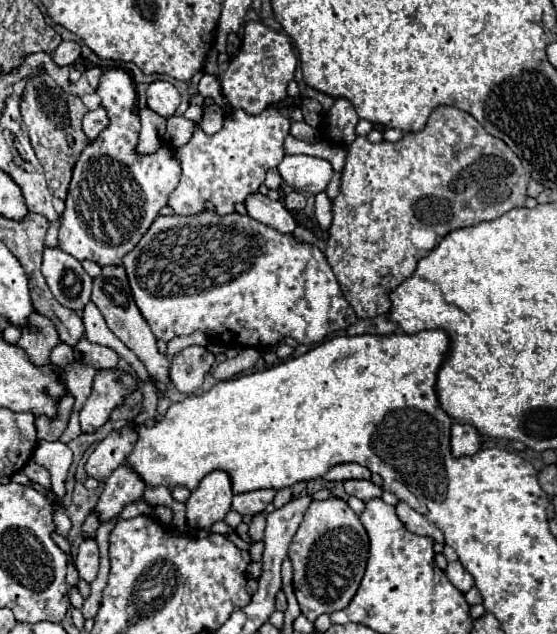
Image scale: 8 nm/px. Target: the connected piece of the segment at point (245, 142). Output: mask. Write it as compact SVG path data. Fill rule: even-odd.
M272 107L258 115L236 109L224 117L224 127L214 135L206 135L202 129L196 129L192 139L184 147L176 149L182 161L182 177L178 187L170 193L168 205L174 213L192 215L202 211L206 201L212 201L218 207L218 215L234 213L234 205L244 203L250 191L258 191L264 183L266 171L284 159L282 143L288 133L290 119Z

